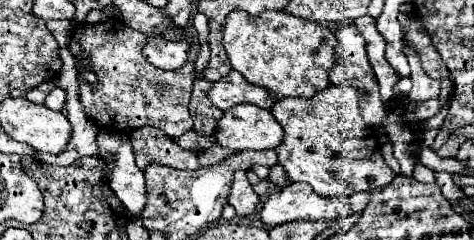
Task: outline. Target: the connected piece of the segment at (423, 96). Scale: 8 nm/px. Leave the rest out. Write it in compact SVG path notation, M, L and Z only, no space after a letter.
M404 46L404 54L406 54L406 58L410 62L410 68L412 68L412 74L410 74L412 92L408 94L408 100L412 100L414 104L418 104L418 102L424 102L424 100L430 100L430 98L438 98L440 84L436 80L426 78L426 74L422 74L420 64L416 64L416 60L418 60L416 52L414 50L408 50Z

